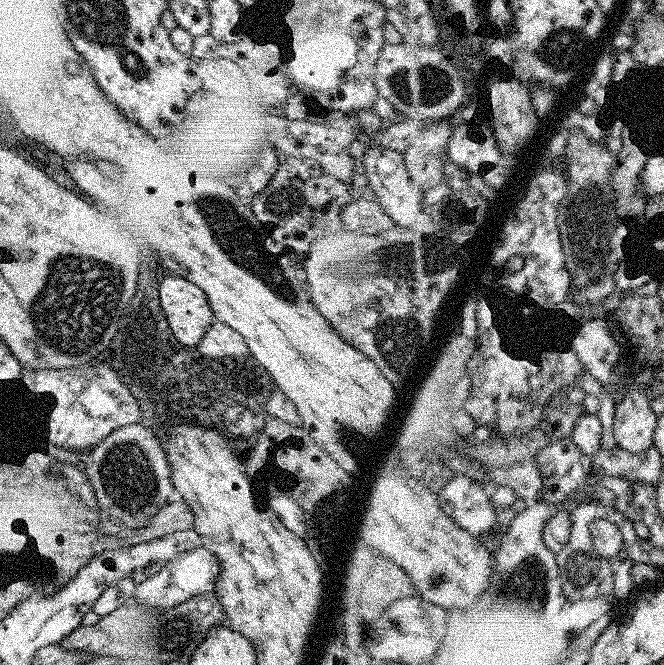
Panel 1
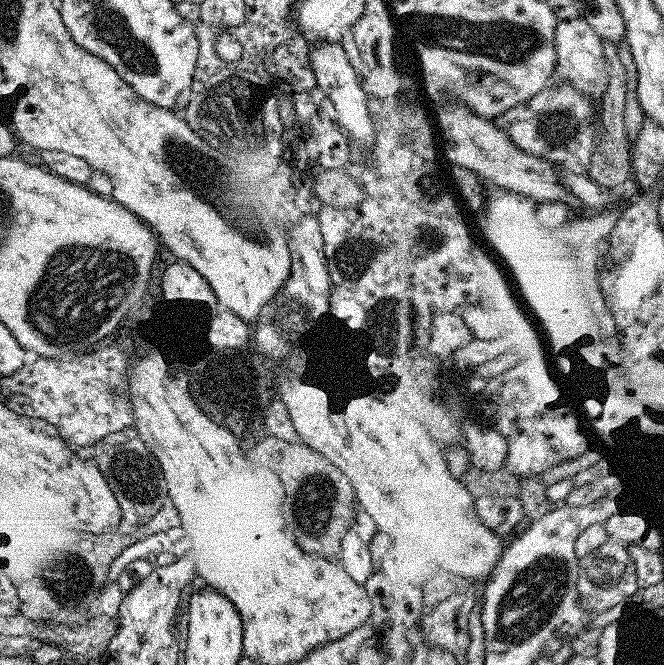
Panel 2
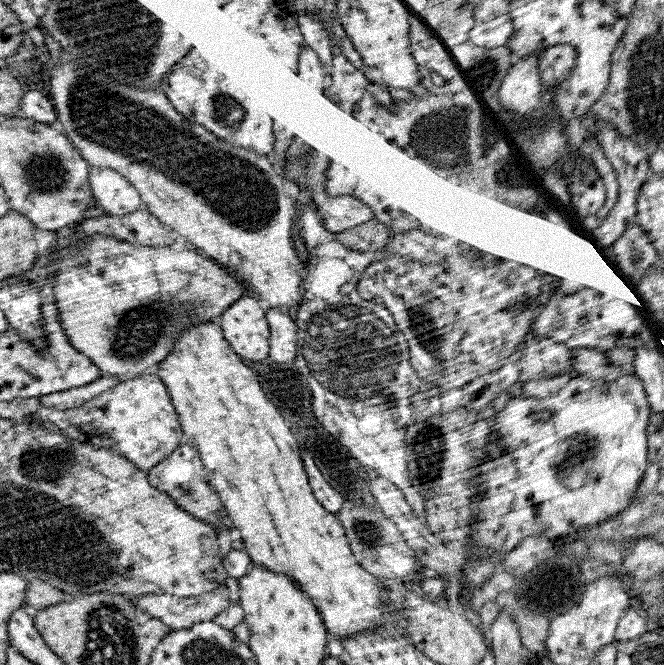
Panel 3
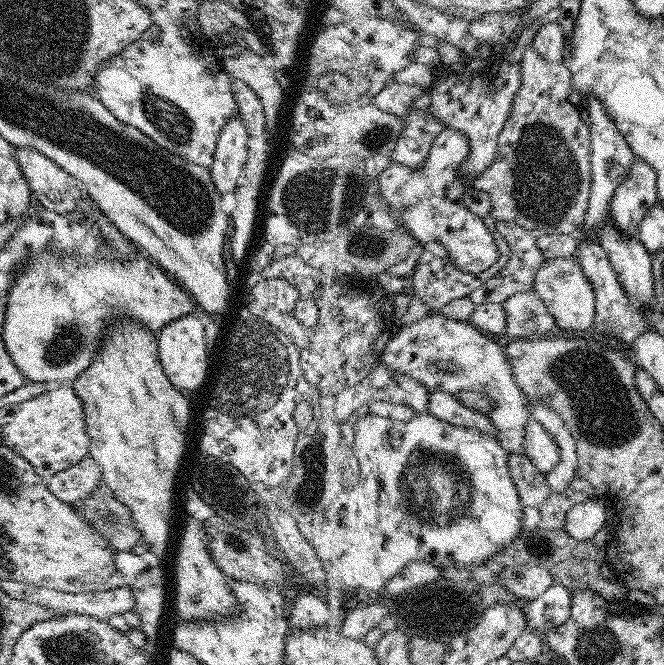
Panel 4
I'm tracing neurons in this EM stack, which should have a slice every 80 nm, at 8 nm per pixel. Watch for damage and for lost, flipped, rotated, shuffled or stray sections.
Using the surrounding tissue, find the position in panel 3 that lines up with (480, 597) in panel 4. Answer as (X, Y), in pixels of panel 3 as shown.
(586, 577)

